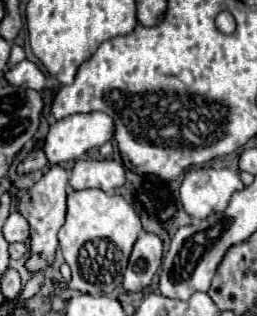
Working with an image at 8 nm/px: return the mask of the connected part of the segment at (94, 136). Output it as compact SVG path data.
M106 113L68 115L48 127L42 151L48 163L66 163L110 141L112 133L114 121Z

